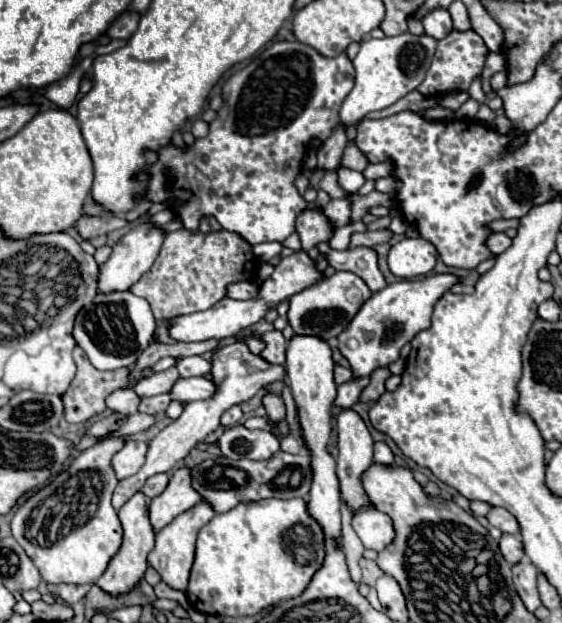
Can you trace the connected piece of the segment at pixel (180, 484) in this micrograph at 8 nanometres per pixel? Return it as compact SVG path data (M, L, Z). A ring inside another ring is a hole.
M188 466L176 468L166 490L150 502L150 522L154 530L158 532L200 500L202 496L192 488L192 470Z

